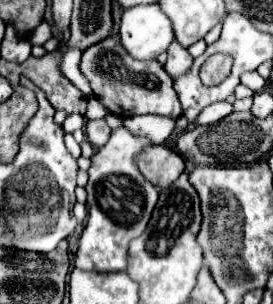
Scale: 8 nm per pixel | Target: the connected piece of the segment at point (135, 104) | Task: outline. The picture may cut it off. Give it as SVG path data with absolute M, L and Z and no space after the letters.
M109 36L83 52L81 72L91 82L95 98L115 116L129 118L135 114L159 114L159 116L181 116L181 104L173 90L173 80L157 60L135 60L119 44L119 36Z

